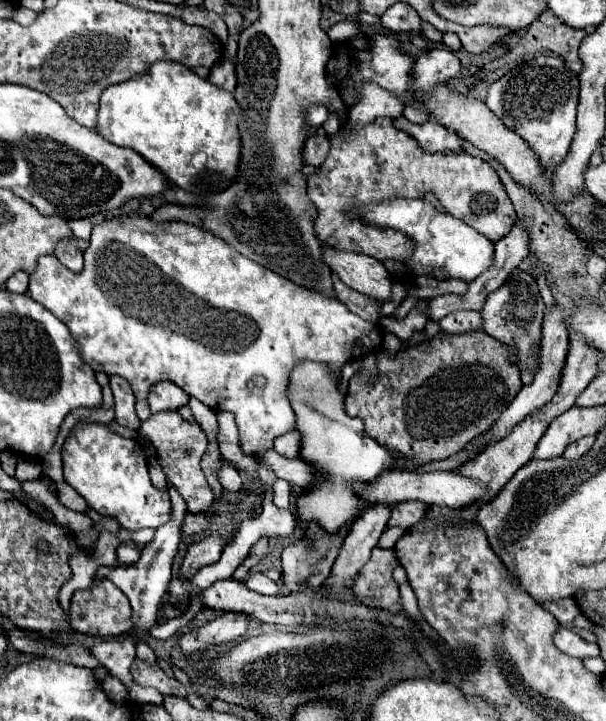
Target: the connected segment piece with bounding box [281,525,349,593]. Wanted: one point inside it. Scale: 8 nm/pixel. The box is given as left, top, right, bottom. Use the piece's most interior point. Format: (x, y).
(305, 566)

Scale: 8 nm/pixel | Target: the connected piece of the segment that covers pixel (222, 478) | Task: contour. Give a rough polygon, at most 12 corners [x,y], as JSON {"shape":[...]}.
{"shape":[[231,463],[219,465],[217,477],[225,491],[237,493],[243,481]]}

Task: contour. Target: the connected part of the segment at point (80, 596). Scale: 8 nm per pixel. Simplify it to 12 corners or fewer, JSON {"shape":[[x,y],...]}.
{"shape":[[109,579],[75,591],[71,625],[93,637],[131,631],[131,605]]}

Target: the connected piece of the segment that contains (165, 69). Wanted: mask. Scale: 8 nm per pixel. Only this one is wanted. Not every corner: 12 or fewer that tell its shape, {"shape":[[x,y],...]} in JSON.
{"shape":[[159,61],[95,131],[195,195],[239,163],[237,101]]}

